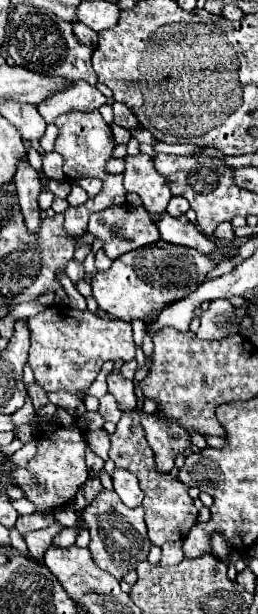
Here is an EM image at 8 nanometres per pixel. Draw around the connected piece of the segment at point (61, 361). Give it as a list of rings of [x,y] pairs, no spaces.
[[[50,306],[44,314],[28,318],[32,332],[32,346],[28,364],[34,370],[36,382],[46,392],[70,392],[88,388],[102,370],[102,364],[108,360],[130,362],[134,358],[134,340],[132,324],[124,320],[110,318],[108,314],[92,314],[88,310],[74,310],[68,306]]]

